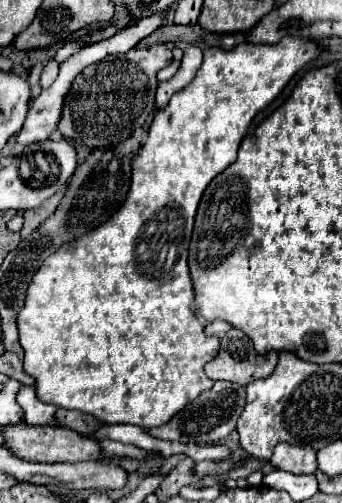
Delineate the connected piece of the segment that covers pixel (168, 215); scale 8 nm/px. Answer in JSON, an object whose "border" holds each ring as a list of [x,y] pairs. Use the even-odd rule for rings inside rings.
{"border":[[[285,36],[273,46],[267,46],[267,44],[259,44],[259,46],[239,44],[239,46],[231,48],[231,50],[207,48],[203,52],[203,64],[197,70],[195,78],[183,90],[175,92],[171,96],[169,104],[155,114],[155,118],[151,122],[151,128],[149,128],[149,138],[147,138],[145,146],[137,152],[137,160],[133,160],[131,188],[129,188],[129,194],[127,194],[127,200],[123,202],[123,206],[113,214],[111,220],[107,220],[105,224],[101,224],[93,232],[81,236],[79,240],[75,240],[73,246],[59,248],[55,254],[51,254],[43,262],[43,266],[37,270],[37,276],[33,276],[33,280],[31,280],[31,284],[27,288],[25,306],[17,316],[19,344],[21,344],[23,352],[25,352],[25,372],[35,378],[35,390],[37,390],[37,398],[41,402],[55,404],[59,408],[69,408],[69,410],[77,408],[81,412],[87,412],[87,414],[95,416],[103,424],[133,424],[133,426],[141,426],[141,428],[147,430],[147,428],[167,424],[167,420],[171,420],[177,412],[181,412],[181,408],[185,408],[185,404],[189,404],[189,400],[195,400],[201,392],[205,392],[205,390],[209,390],[213,386],[213,380],[209,380],[205,376],[203,366],[209,360],[213,360],[213,356],[217,356],[219,338],[217,336],[207,336],[203,332],[203,324],[191,312],[191,304],[193,304],[195,294],[193,294],[189,268],[187,268],[187,248],[189,248],[189,238],[191,238],[191,230],[193,230],[195,212],[197,212],[201,194],[207,188],[207,184],[237,158],[239,144],[245,138],[245,132],[247,132],[251,120],[261,110],[265,110],[281,94],[281,90],[289,84],[289,80],[301,68],[305,68],[309,62],[315,62],[319,56],[321,56],[321,44],[317,40],[305,40],[305,38],[299,38],[299,36]]]}

